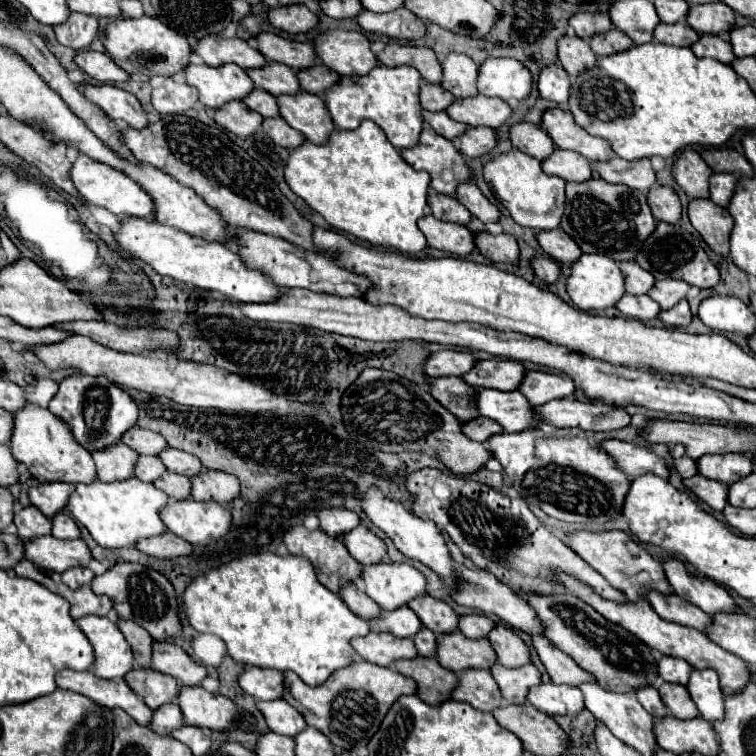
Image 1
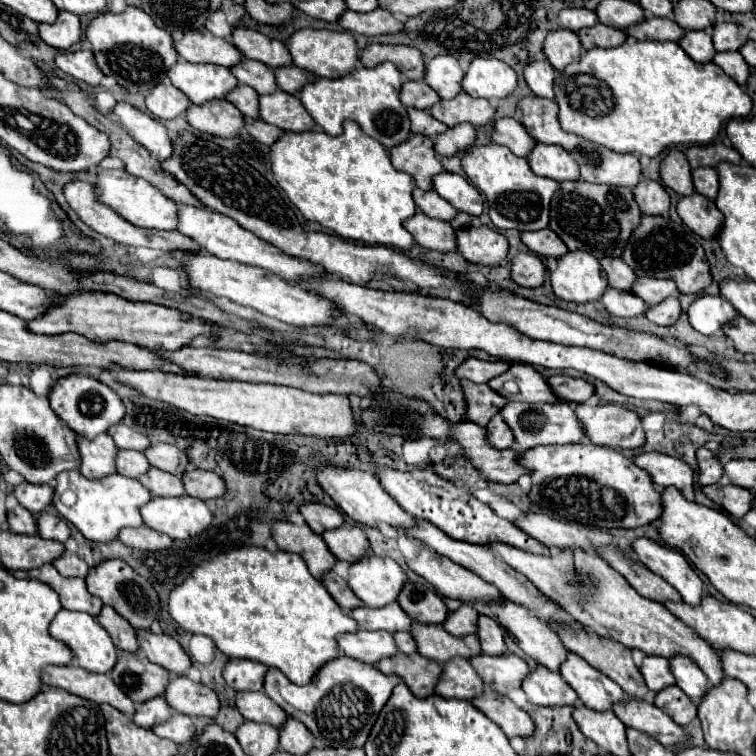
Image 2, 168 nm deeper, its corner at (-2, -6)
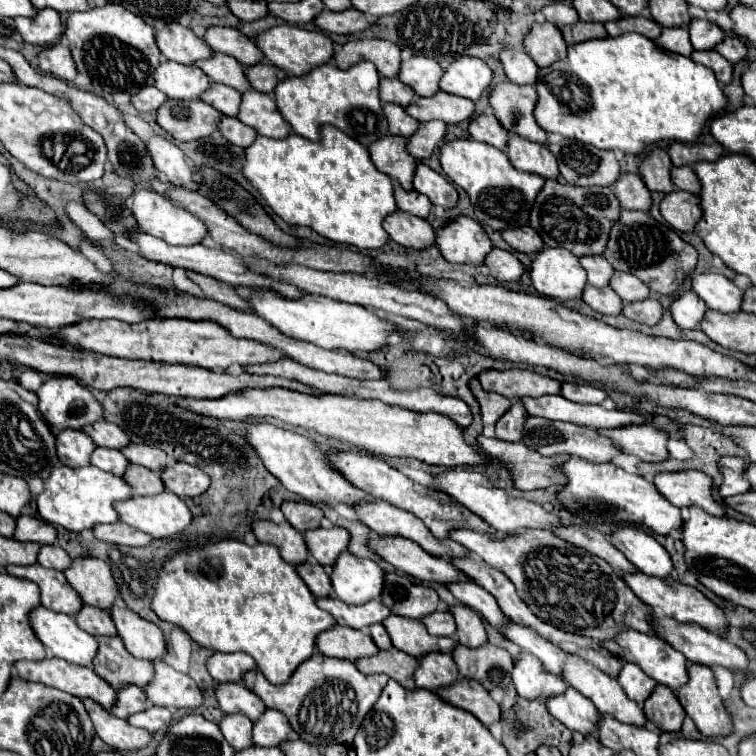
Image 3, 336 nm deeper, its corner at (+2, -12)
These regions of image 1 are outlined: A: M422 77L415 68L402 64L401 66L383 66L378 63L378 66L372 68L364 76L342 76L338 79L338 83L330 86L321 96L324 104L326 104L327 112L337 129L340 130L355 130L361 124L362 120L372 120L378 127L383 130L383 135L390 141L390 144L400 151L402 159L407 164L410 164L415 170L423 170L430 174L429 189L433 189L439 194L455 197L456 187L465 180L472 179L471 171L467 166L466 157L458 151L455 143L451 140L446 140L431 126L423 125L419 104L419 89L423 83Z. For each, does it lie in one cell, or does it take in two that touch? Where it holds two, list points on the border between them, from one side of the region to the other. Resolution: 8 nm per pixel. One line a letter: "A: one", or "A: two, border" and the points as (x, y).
A: two, border (423, 125), (417, 142), (414, 145), (403, 147), (399, 150)

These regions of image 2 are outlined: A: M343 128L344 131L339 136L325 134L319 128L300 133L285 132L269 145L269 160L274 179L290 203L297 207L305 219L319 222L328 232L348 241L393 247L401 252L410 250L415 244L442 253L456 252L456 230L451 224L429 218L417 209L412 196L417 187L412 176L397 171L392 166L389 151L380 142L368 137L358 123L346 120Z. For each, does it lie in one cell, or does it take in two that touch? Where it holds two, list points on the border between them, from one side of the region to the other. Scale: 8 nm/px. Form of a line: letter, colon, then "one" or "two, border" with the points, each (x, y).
A: two, border (417, 209), (403, 222), (403, 225), (417, 244)

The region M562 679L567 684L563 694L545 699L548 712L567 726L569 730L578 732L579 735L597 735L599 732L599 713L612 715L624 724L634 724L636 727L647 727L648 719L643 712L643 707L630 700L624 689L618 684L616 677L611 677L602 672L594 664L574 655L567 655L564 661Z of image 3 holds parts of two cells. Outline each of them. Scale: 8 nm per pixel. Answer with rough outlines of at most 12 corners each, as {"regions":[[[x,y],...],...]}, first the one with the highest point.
{"regions":[[[567,655],[561,677],[602,715],[649,726],[616,677]],[[575,688],[545,699],[548,712],[579,735],[597,735],[599,710]]]}

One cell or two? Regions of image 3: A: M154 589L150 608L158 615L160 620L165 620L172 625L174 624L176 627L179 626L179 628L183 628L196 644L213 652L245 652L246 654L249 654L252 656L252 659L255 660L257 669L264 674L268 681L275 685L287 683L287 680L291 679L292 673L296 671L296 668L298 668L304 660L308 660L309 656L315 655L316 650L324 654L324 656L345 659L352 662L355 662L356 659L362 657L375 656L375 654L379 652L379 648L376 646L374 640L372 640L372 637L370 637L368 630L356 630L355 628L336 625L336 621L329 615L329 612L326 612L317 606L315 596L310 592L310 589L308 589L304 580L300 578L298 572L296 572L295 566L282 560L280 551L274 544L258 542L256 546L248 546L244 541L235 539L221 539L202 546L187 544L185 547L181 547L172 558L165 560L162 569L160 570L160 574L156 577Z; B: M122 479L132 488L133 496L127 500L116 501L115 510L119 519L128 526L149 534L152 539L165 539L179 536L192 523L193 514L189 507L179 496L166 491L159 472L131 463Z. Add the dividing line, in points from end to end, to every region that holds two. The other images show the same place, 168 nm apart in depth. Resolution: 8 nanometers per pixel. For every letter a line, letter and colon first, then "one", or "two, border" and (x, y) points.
A: two, border (335, 625), (327, 630), (323, 630), (315, 638), (316, 649)
B: two, border (165, 491), (148, 495), (133, 495)

